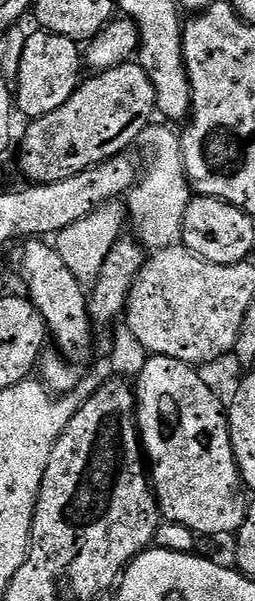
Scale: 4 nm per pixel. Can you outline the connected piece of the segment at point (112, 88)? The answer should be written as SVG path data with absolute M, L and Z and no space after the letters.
M128 61L121 66L115 66L113 70L100 71L90 77L91 79L86 78L76 88L69 101L60 109L41 119L32 120L27 125L29 127L21 145L19 167L28 182L35 185L56 183L65 177L75 176L87 168L104 163L114 156L124 154L130 148L128 146L135 142L138 136L140 138L150 126L151 117L154 117L157 111L156 90L153 89L149 75L138 62Z

